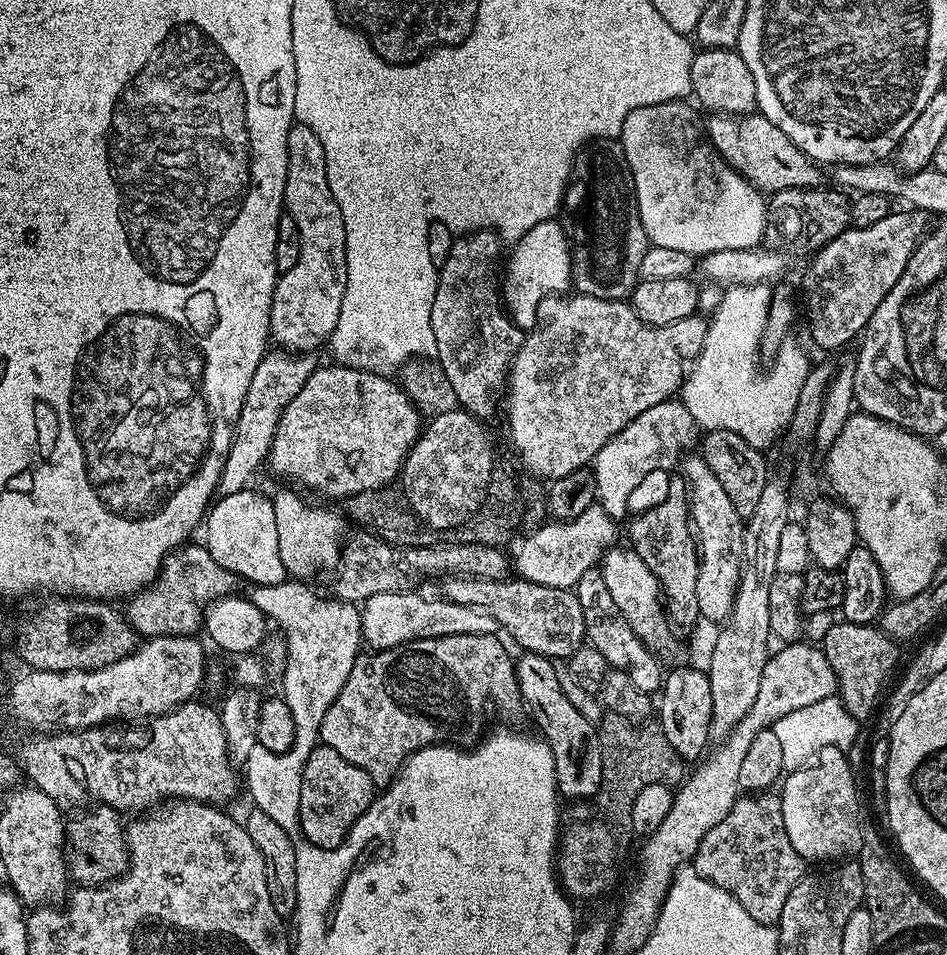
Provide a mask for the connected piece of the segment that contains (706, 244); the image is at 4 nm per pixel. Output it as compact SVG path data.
M671 100L670 102L662 102L654 106L642 106L638 110L630 110L630 114L626 114L626 118L622 122L622 130L620 131L618 139L620 145L624 147L628 169L632 175L632 184L636 187L636 201L638 202L642 226L646 230L648 239L653 245L671 250L686 251L696 258L703 258L710 252L755 248L765 239L766 229L770 224L770 213L769 209L766 207L765 197L762 195L760 189L753 186L753 184L749 184L748 181L745 180L732 165L726 163L724 157L712 147L711 143L706 139L705 133L702 131L701 121L700 124L696 121L697 109L693 107L691 103L689 104L690 105L684 100Z

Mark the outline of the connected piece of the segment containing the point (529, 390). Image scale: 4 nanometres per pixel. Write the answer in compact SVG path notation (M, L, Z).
M557 294L555 296L545 296L543 302L541 302L538 306L538 310L536 311L536 318L538 321L538 326L531 329L531 331L525 335L522 346L518 350L518 354L512 360L510 375L506 381L506 393L508 392L508 440L510 443L512 443L512 448L514 451L516 451L516 456L518 459L520 459L521 466L524 467L526 471L533 472L533 474L536 476L545 476L545 481L548 482L562 478L566 474L570 474L579 468L591 465L593 461L595 461L598 453L600 453L602 450L602 446L606 446L608 439L614 434L621 432L621 430L624 429L630 422L634 422L634 418L638 418L638 414L642 414L646 410L650 410L650 406L658 406L660 403L662 403L663 400L673 399L673 397L675 397L677 393L681 391L681 384L684 381L686 369L689 367L690 362L694 361L696 356L702 350L706 327L705 317L703 315L697 314L691 316L690 318L682 318L678 322L670 322L666 326L658 326L656 328L652 324L642 323L638 318L638 314L634 309L632 309L631 303L622 300L603 300L602 298L594 298L593 296L581 296L579 294Z

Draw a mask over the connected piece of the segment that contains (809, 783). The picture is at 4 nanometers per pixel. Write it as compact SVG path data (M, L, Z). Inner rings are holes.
M826 746L811 762L805 764L803 768L791 769L791 771L783 777L782 785L784 784L784 789L779 789L778 792L780 801L782 802L782 822L786 822L786 834L790 834L790 843L794 846L794 850L798 850L798 854L806 862L812 862L812 860L840 862L845 858L855 857L860 851L860 825L862 823L862 817L860 817L860 800L856 797L856 776L852 773L852 764L848 761L848 755L849 753L843 748Z

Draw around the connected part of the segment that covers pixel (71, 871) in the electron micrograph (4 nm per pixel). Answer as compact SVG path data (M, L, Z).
M97 803L92 807L96 808L74 817L73 820L69 819L66 824L68 875L80 886L108 884L117 876L122 876L128 868L126 828L121 817L109 804Z

